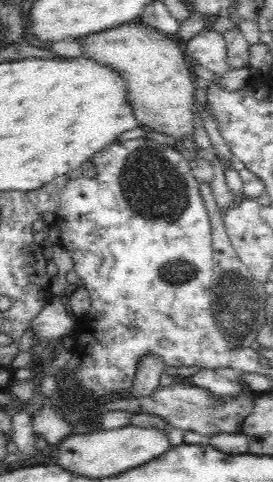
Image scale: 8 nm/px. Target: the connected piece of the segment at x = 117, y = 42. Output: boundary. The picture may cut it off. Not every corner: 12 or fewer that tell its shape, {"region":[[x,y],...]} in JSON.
{"region":[[142,23],[74,37],[118,72],[141,126],[194,133],[195,79]]}

